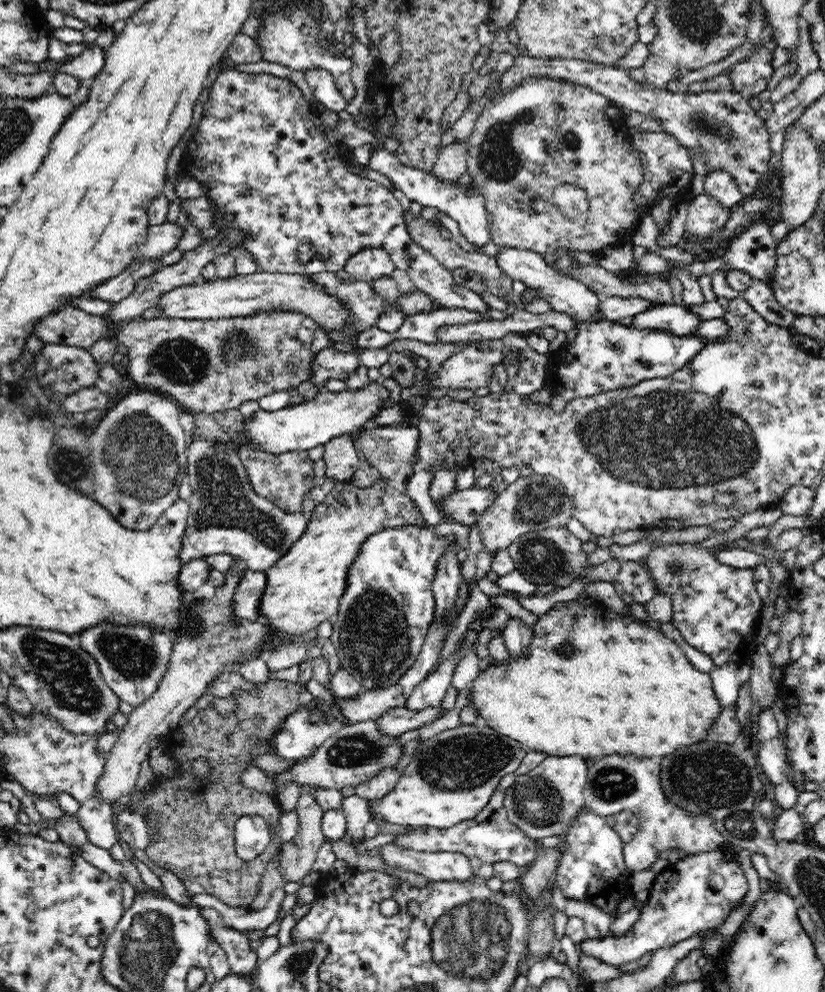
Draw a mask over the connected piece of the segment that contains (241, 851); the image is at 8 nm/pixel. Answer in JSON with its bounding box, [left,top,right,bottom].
[235,815,272,861]

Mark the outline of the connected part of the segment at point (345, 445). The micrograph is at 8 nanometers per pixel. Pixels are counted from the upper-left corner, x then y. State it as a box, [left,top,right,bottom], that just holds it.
[323,436,359,483]

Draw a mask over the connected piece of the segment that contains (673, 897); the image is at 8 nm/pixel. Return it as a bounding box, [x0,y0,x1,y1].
[576,848,747,966]

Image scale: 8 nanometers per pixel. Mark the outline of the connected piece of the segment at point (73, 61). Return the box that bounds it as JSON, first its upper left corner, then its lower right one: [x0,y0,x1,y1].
[56,44,105,81]

